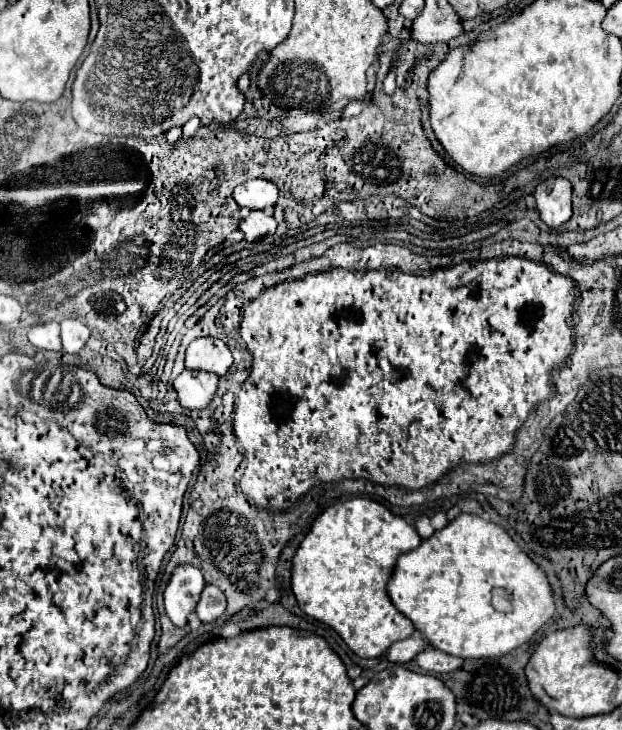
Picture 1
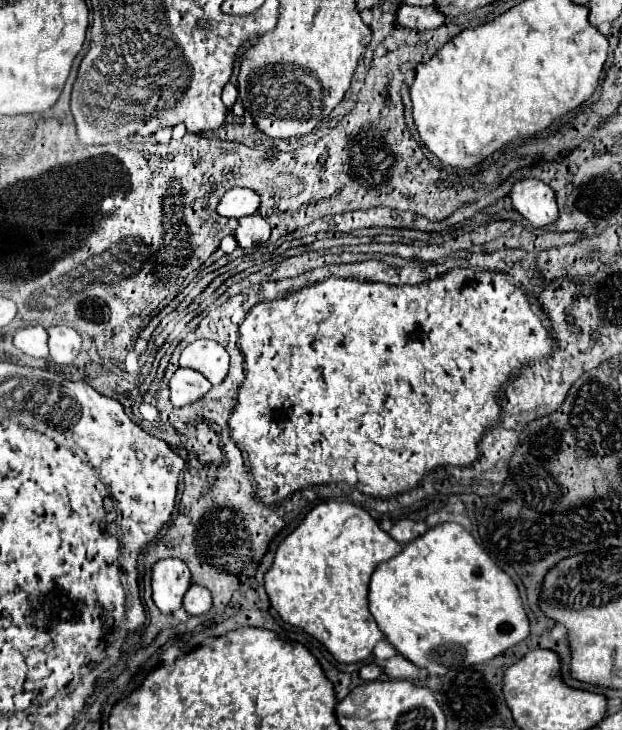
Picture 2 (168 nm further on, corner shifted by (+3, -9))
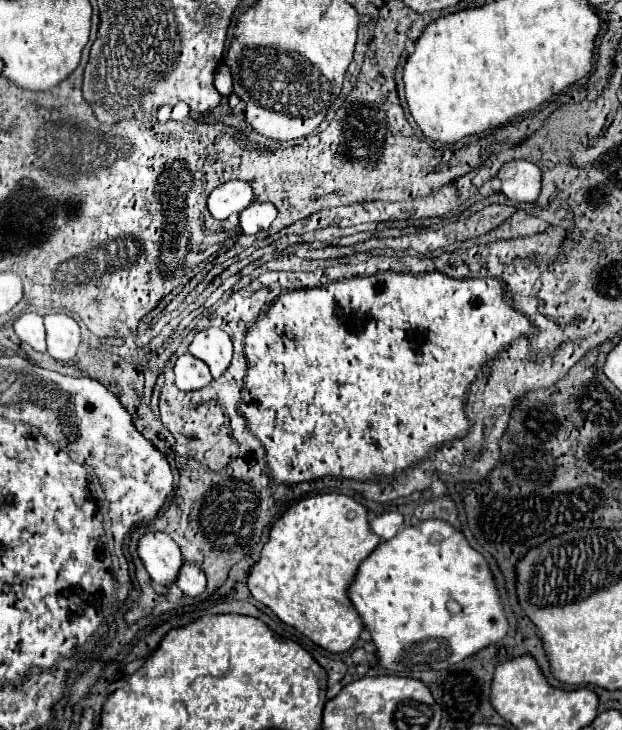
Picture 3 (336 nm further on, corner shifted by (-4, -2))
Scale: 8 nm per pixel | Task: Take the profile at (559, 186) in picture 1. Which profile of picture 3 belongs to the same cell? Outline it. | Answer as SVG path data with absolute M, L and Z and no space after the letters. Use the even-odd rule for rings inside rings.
M508 161L498 171L502 193L514 203L536 203L542 189L542 171L530 161Z

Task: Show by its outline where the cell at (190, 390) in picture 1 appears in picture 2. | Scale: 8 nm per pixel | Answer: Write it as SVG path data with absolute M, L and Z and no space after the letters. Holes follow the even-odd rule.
M177 368L177 372L171 376L169 388L171 388L173 406L187 406L187 404L203 398L211 390L211 384L209 384L209 380L205 380L203 374L195 372L195 370Z

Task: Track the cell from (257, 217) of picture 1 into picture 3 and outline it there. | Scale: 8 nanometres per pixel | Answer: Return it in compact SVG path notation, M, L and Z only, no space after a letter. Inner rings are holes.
M254 201L250 207L246 207L240 213L240 229L244 235L256 235L258 231L264 231L272 225L276 219L276 207L270 203L258 203Z

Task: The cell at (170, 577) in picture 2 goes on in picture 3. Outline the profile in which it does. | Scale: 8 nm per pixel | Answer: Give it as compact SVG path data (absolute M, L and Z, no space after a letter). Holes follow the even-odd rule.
M146 533L140 539L138 555L154 583L162 587L176 583L176 575L180 573L184 559L180 555L180 547L166 533Z

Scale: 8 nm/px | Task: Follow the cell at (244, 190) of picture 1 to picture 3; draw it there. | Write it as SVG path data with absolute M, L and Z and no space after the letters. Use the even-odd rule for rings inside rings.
M226 181L208 197L208 209L216 219L228 219L232 213L242 213L254 201L252 187L246 181Z

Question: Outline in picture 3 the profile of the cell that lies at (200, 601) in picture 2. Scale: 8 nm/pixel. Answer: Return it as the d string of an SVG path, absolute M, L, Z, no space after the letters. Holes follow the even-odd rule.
M184 563L182 569L180 569L176 585L184 591L184 595L198 597L206 589L206 575L204 575L204 571L200 571L198 565Z

